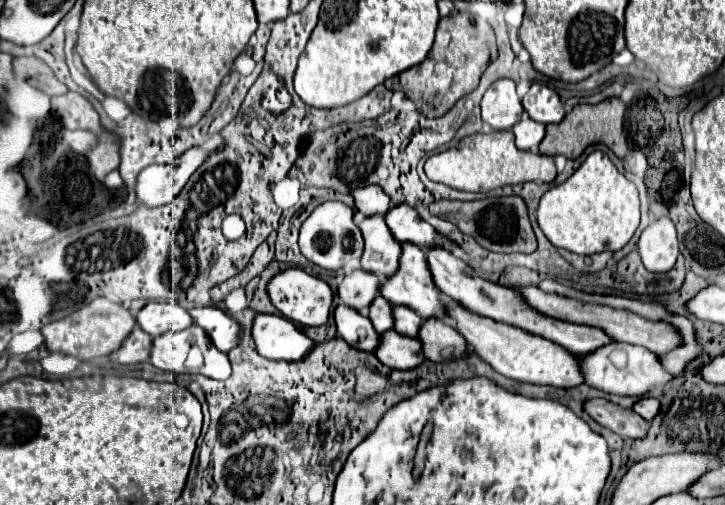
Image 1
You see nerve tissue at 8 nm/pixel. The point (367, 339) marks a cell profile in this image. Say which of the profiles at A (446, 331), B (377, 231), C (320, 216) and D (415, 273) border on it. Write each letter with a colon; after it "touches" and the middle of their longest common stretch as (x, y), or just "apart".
A: apart
B: apart
C: apart
D: apart

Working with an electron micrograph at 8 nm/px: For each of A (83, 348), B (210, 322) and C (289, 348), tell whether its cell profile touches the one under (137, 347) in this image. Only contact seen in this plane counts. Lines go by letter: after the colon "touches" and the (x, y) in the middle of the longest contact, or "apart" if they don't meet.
A: touches (120, 341)
B: apart
C: apart

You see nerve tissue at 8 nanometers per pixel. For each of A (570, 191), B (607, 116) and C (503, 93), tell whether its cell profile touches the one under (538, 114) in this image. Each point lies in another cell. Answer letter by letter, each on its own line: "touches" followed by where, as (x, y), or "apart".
A: apart
B: touches (560, 121)
C: touches (522, 105)

